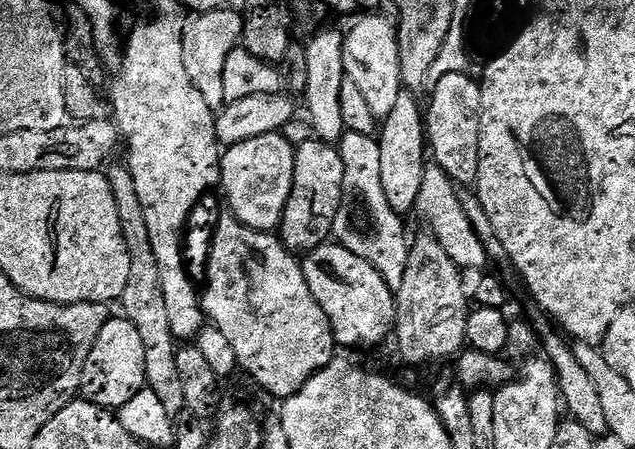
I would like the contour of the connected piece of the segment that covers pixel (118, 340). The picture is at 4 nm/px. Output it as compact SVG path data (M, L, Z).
M126 317L118 318L108 318L93 345L93 353L89 353L89 361L85 361L83 366L82 398L108 409L123 407L129 397L144 390L147 382L145 345L141 341L141 333L137 333L137 329Z

